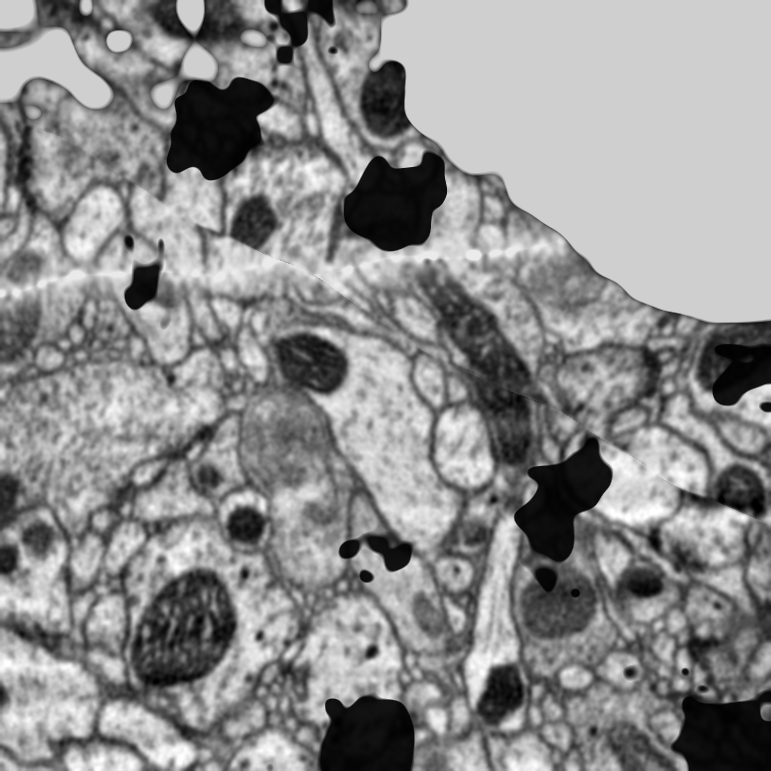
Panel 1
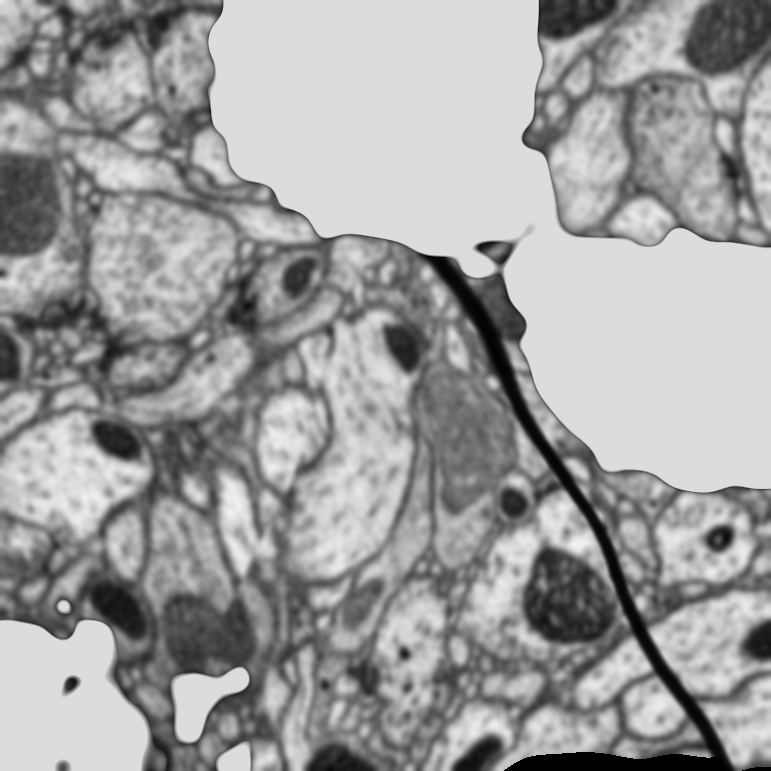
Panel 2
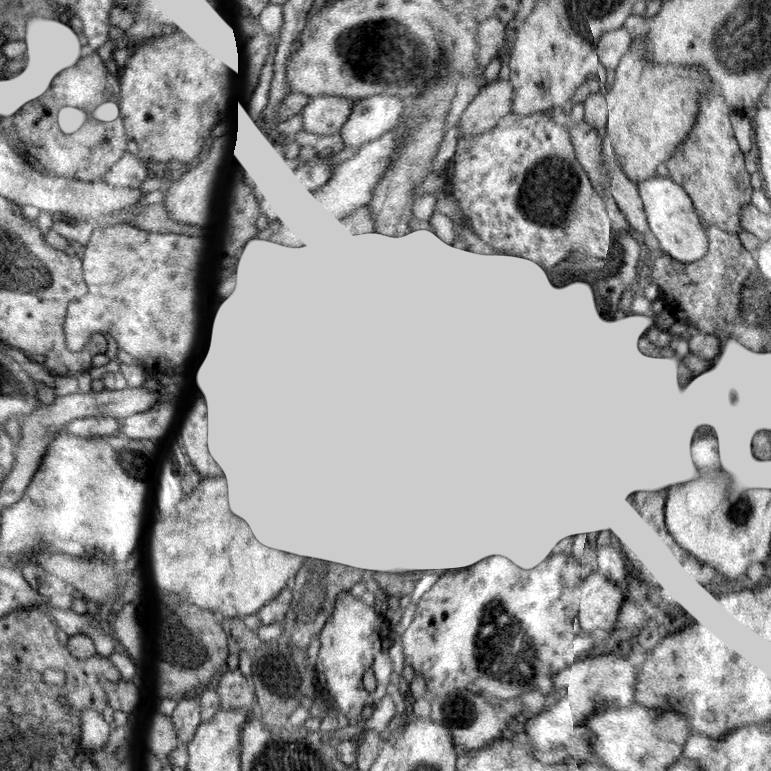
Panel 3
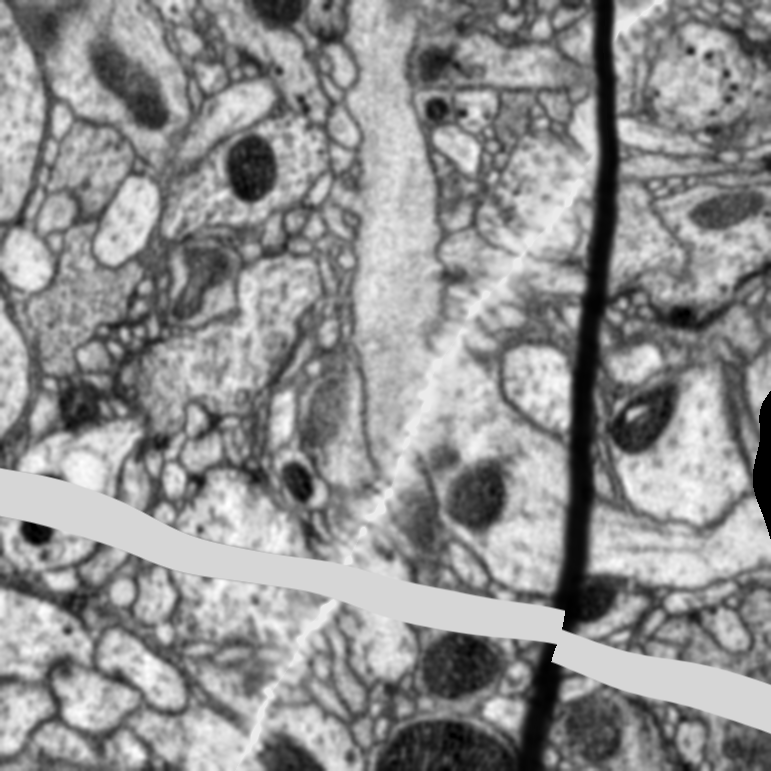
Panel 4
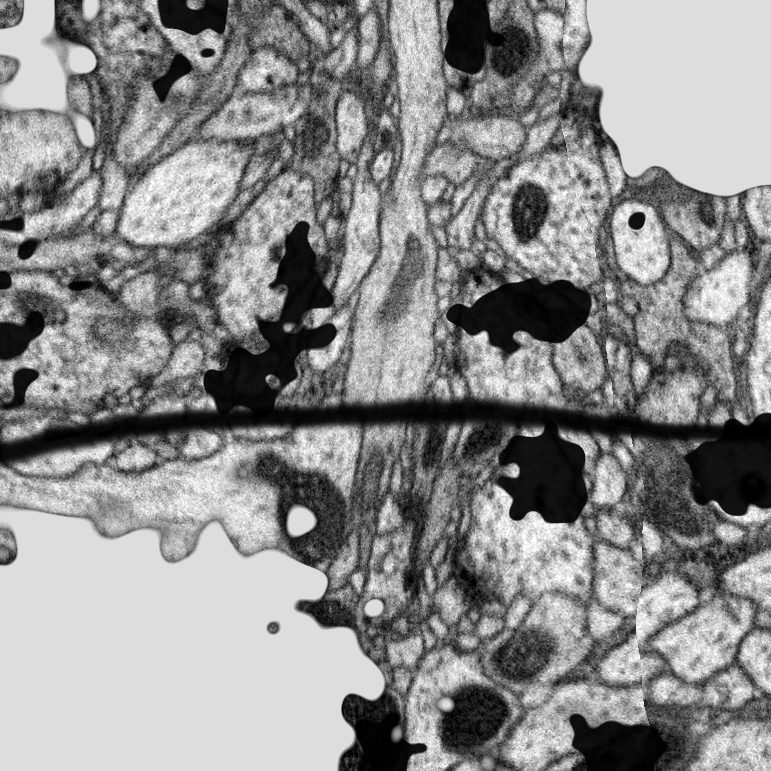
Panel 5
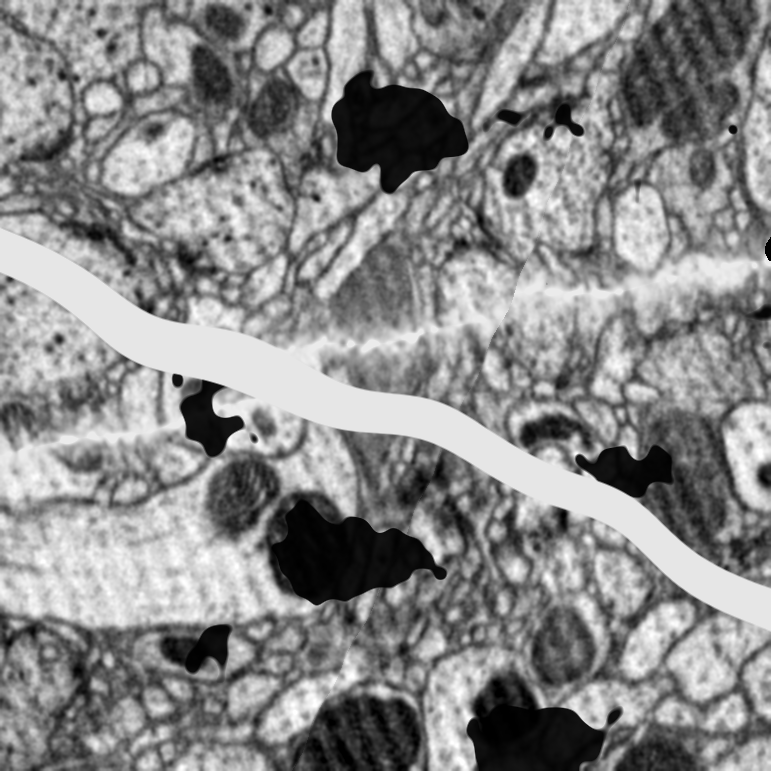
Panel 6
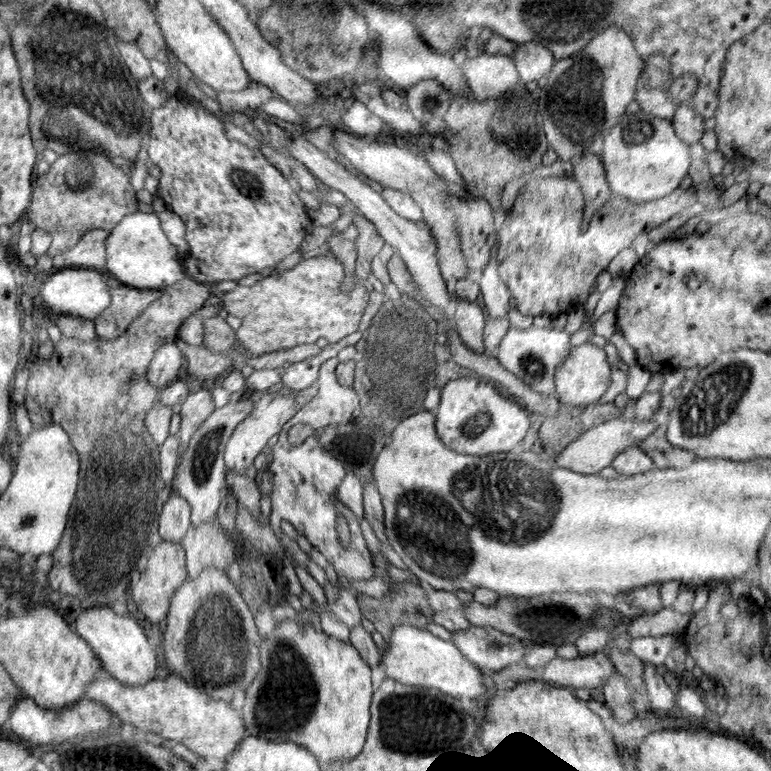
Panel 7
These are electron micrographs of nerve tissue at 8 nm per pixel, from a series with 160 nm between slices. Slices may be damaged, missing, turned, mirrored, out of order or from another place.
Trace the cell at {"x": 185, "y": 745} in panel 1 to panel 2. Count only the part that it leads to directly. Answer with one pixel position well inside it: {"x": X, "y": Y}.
{"x": 638, "y": 657}

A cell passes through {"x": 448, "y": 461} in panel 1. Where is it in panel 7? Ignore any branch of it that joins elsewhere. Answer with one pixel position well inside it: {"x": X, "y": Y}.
{"x": 469, "y": 420}

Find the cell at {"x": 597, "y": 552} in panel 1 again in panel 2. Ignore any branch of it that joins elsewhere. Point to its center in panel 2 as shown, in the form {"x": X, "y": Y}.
{"x": 125, "y": 542}

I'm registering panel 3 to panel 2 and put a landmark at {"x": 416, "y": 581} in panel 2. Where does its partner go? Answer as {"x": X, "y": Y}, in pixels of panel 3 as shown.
{"x": 350, "y": 619}

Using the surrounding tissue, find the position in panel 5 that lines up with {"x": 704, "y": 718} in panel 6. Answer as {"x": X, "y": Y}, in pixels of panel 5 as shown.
{"x": 715, "y": 675}

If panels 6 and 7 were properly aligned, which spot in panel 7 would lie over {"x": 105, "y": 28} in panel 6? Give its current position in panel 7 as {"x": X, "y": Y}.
{"x": 679, "y": 18}

